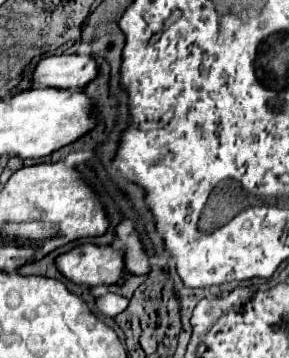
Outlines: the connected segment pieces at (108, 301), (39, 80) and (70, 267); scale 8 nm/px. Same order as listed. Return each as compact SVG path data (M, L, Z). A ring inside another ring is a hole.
M104 293L104 295L96 297L96 307L102 315L114 317L128 307L128 299L122 295L116 295L116 293Z
M52 55L36 63L32 81L38 87L82 89L96 77L96 61L90 55Z
M82 243L56 257L58 271L78 285L112 285L124 279L122 251L112 247L100 247L94 243Z

